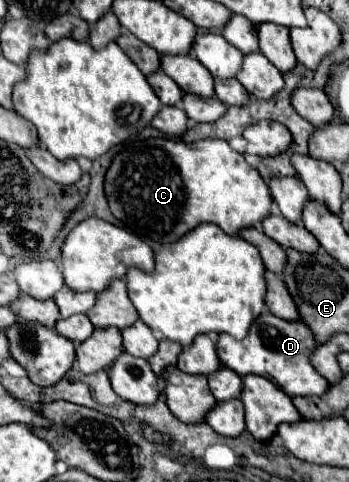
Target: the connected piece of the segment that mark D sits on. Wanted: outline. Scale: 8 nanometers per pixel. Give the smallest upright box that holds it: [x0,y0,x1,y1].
[217,312,331,398]

